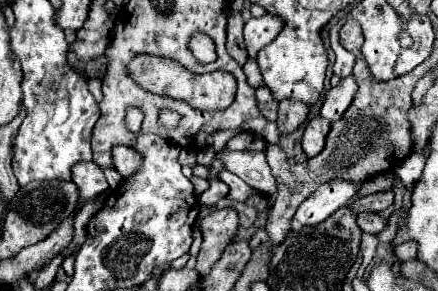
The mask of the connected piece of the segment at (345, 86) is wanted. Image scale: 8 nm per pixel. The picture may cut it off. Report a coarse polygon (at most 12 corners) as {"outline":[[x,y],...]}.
{"outline":[[349,74],[325,94],[321,116],[335,122],[349,108],[358,85]]}

